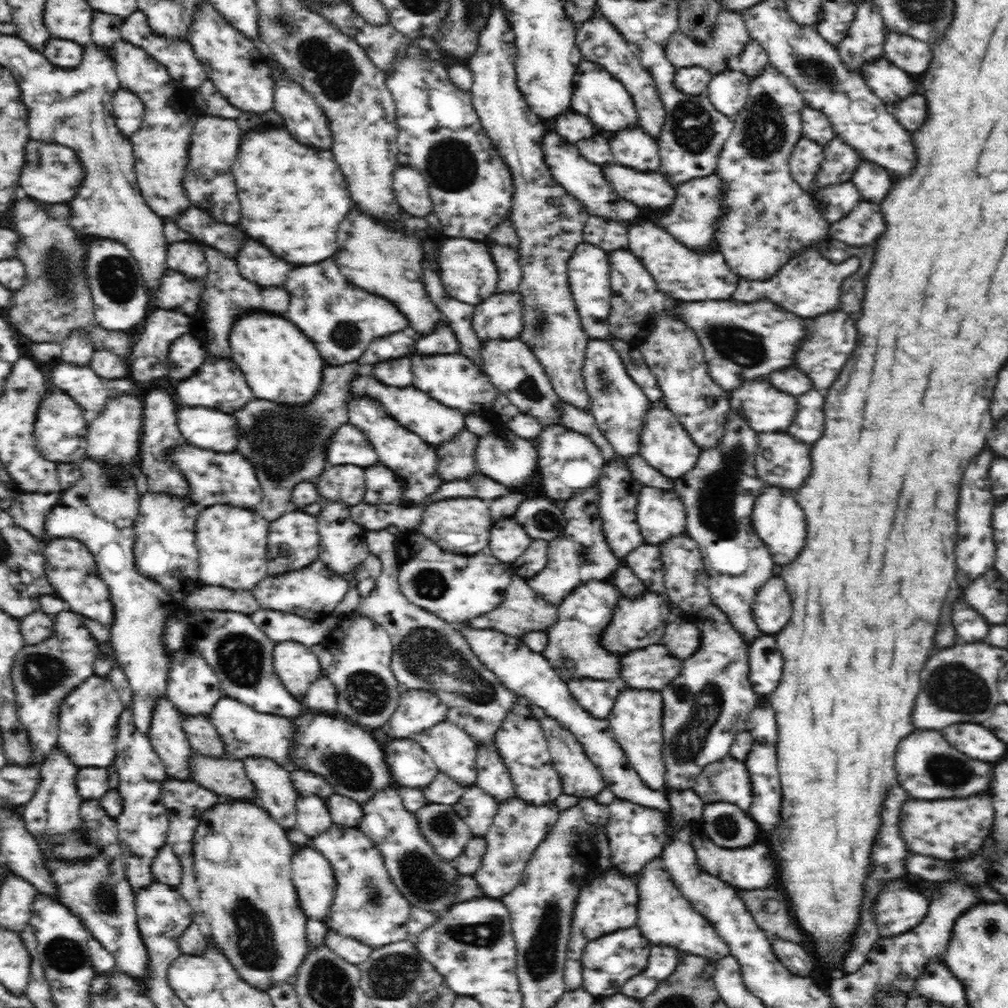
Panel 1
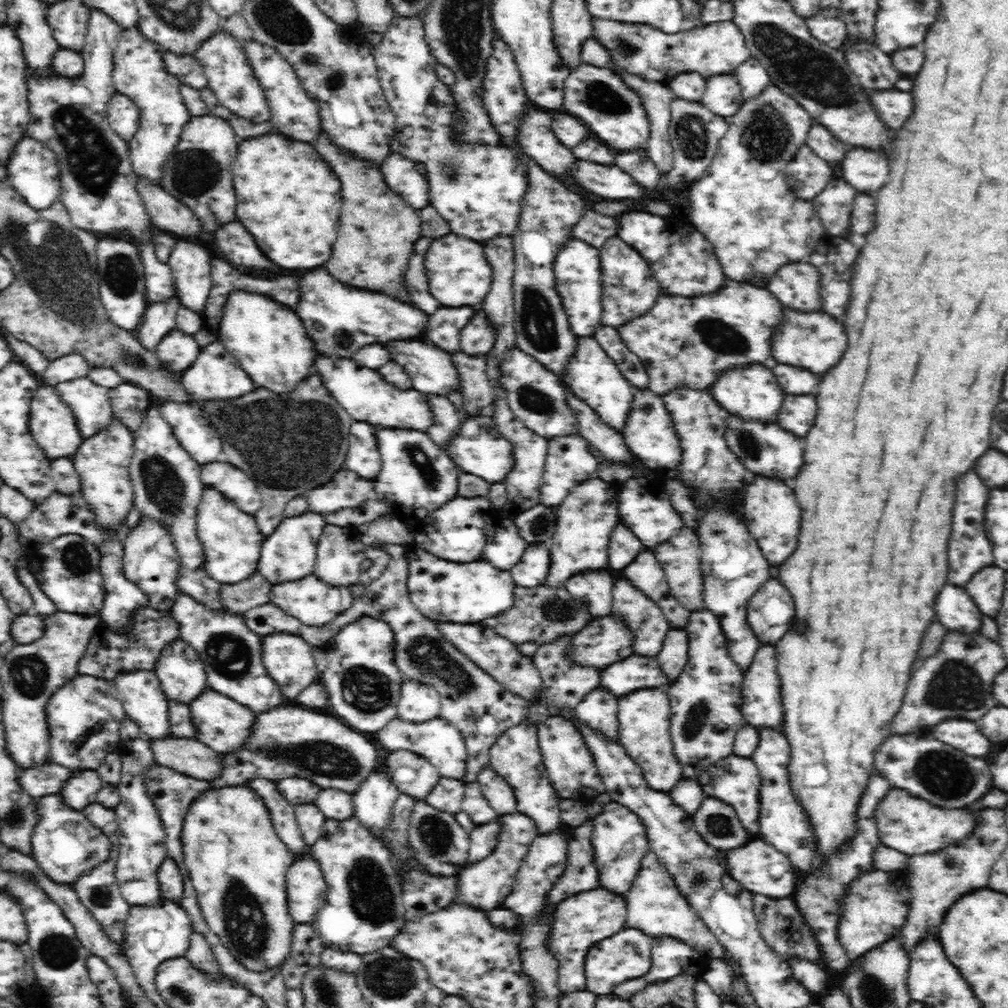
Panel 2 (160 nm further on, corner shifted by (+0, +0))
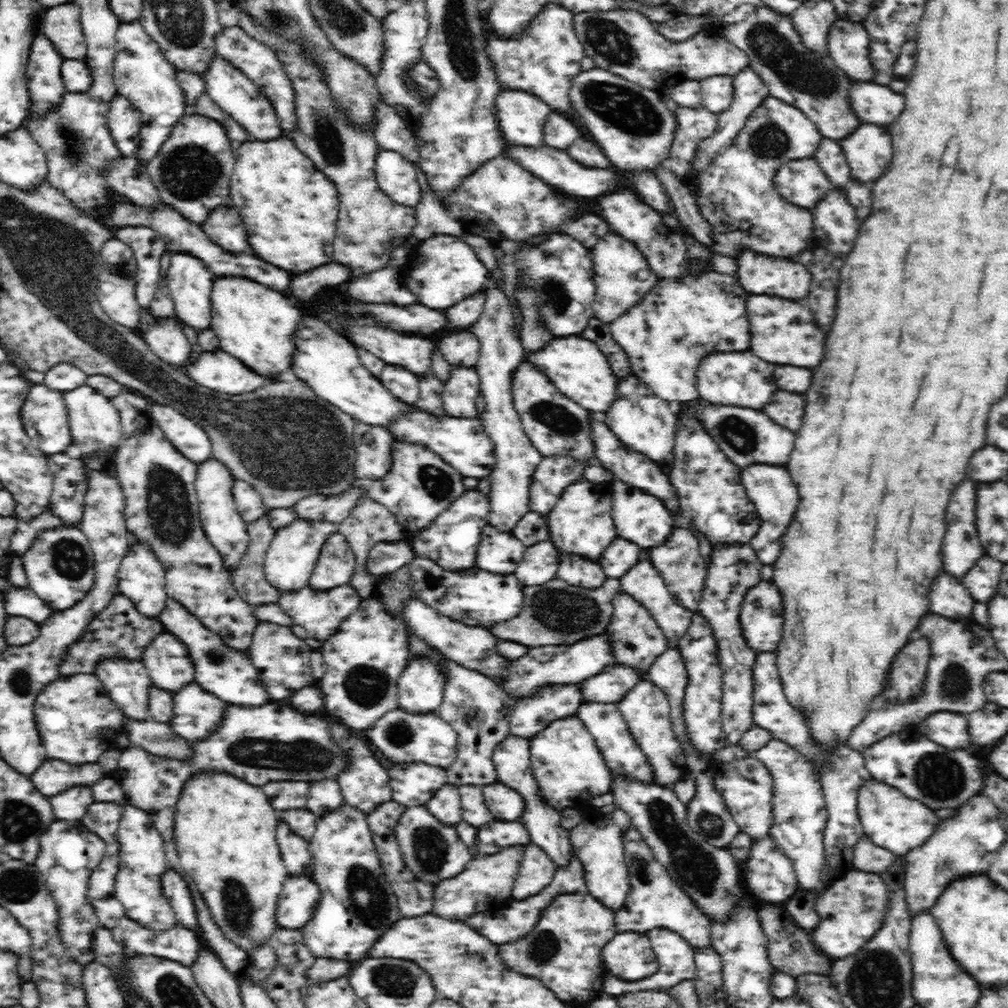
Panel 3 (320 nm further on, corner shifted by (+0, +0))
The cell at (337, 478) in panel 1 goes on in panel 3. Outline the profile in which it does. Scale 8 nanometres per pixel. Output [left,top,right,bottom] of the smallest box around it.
[292,487,363,523]

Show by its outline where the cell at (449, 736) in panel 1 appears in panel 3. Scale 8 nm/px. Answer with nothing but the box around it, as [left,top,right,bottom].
[366,707,458,769]

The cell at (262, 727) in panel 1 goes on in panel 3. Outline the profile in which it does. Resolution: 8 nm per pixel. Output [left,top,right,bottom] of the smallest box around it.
[166,682,227,742]

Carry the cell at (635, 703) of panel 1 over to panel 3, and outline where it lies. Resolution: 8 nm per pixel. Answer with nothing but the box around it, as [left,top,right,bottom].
[617,681,685,787]

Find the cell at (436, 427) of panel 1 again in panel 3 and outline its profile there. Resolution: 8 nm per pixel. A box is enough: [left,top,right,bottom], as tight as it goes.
[290,315,412,426]

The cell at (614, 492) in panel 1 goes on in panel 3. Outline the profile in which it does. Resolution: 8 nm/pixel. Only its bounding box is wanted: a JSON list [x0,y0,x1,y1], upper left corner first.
[600,538,642,578]

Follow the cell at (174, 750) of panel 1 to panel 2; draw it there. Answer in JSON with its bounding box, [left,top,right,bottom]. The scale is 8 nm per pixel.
[111,670,170,739]

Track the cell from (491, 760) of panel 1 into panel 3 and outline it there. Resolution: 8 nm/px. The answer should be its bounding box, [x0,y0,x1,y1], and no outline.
[482,781,525,821]

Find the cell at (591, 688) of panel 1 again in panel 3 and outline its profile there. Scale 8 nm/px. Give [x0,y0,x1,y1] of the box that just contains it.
[576,702,654,783]

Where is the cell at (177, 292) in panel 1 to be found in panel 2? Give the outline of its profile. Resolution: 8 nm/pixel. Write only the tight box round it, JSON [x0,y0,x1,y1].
[139,244,176,303]

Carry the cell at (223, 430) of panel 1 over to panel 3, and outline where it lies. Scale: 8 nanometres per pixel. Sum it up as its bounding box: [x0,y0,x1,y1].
[150,404,212,463]

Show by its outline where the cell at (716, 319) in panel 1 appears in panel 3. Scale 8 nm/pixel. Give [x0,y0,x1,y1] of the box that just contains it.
[608,271,750,406]

